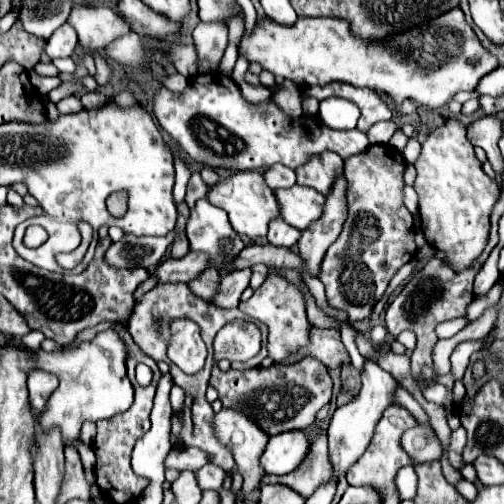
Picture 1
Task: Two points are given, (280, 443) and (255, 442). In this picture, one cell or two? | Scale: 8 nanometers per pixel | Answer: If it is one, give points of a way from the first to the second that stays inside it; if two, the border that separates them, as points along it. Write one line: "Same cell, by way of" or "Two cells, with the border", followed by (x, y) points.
Two cells, with the border (264, 474), (260, 465), (260, 457), (261, 454), (265, 451), (265, 448), (267, 447), (270, 436)

